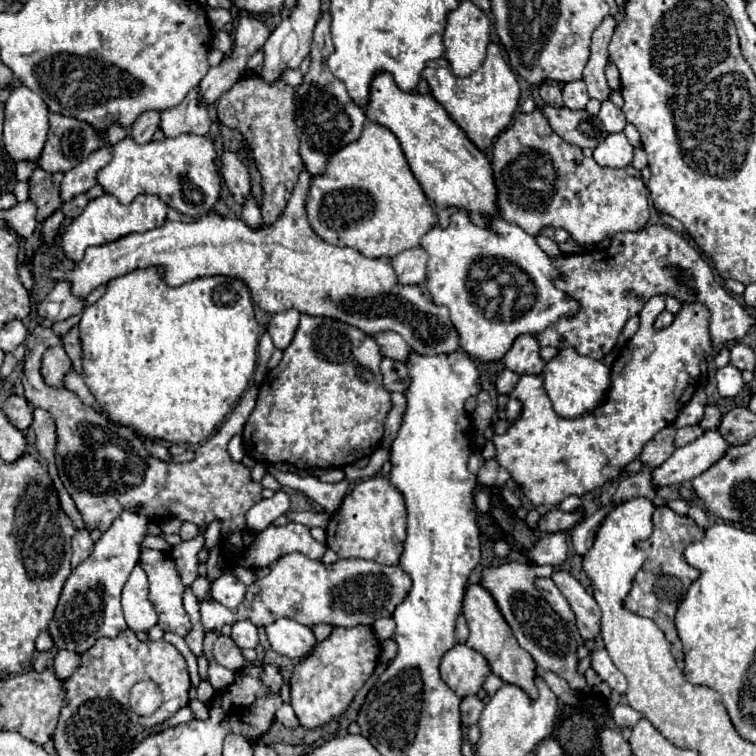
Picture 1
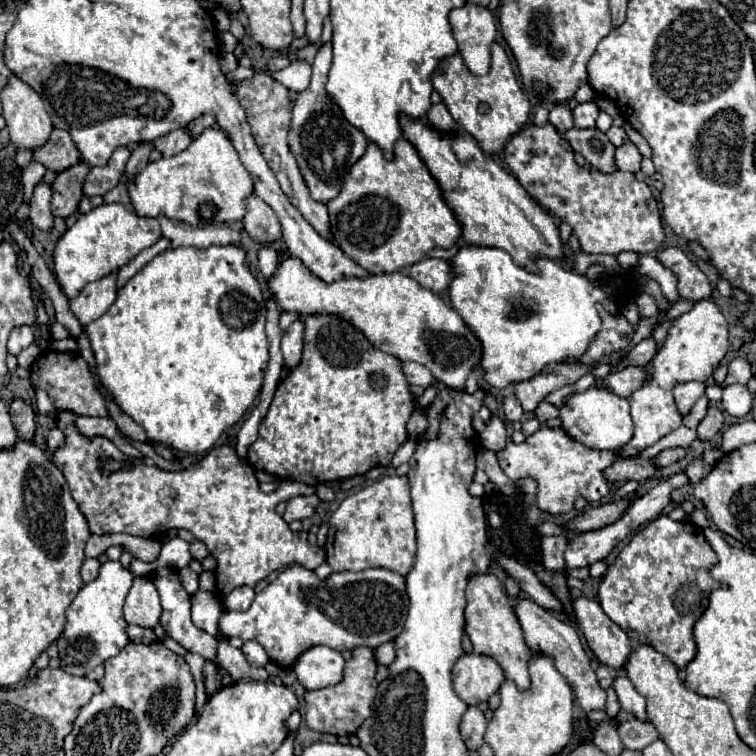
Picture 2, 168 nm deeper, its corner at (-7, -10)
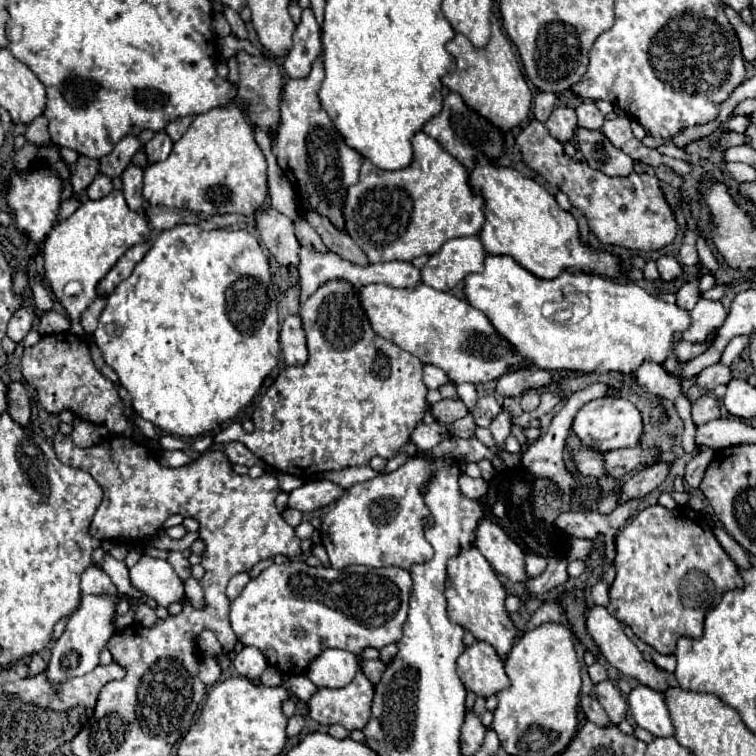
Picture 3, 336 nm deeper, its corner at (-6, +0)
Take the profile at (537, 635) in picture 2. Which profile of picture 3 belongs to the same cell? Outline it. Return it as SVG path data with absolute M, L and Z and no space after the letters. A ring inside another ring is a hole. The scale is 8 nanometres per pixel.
M610 680L596 684L596 686L594 686L594 696L598 698L598 702L602 704L602 708L604 708L606 714L610 716L610 722L612 722L612 724L618 726L618 724L626 718L626 714L628 714L628 704L626 704L622 692L620 692Z

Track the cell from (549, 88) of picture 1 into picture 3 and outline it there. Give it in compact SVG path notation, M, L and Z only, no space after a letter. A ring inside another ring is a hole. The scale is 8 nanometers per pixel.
M556 108L550 118L546 120L546 128L550 136L554 136L558 142L566 144L574 140L576 132L576 112L572 108Z

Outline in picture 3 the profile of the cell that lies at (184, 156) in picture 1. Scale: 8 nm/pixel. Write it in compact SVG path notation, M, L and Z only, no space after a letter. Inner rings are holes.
M230 102L226 106L218 106L206 114L196 116L190 128L184 132L184 136L178 142L174 142L170 156L164 162L156 162L144 168L144 198L152 206L182 208L190 212L202 212L208 216L232 212L252 216L264 206L268 196L266 168L268 168L266 158L254 140L254 130L250 122L244 118L238 104Z

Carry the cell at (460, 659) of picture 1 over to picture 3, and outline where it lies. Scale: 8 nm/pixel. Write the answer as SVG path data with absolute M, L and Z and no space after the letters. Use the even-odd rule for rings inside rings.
M474 642L458 658L458 676L476 696L488 698L510 686L504 660L486 642Z

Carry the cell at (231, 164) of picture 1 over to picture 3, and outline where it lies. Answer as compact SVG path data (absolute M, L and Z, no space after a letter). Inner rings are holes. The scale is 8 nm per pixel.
M266 208L256 214L256 232L280 266L286 266L288 270L298 266L300 244L294 236L292 220L274 208Z

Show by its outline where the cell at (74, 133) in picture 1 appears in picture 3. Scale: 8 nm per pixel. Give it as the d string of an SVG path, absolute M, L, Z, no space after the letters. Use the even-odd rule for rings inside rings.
M38 116L34 118L28 128L26 128L26 140L32 142L32 144L38 144L38 146L44 146L44 144L50 144L50 136L48 136L48 120L44 116Z

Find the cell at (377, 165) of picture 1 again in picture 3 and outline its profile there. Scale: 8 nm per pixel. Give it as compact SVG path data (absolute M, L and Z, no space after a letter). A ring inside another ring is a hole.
M418 132L412 138L412 148L414 160L404 170L386 172L364 160L360 170L360 182L348 188L344 206L346 230L350 238L366 252L372 264L392 260L410 262L416 256L432 256L434 252L438 252L438 248L442 248L446 240L458 236L474 236L484 226L484 198L472 190L468 182L470 172L454 156L450 156L434 138L426 136L424 132Z

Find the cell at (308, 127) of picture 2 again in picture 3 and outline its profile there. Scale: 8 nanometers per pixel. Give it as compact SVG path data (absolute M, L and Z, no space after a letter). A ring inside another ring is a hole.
M318 58L312 66L312 72L306 78L300 80L288 80L284 86L284 94L282 94L282 102L280 102L280 124L274 130L272 136L272 152L278 158L278 166L284 170L284 174L288 176L288 180L292 182L292 186L296 188L298 196L300 196L300 208L306 212L318 212L320 216L328 218L338 230L346 232L344 228L344 200L346 200L346 190L358 182L358 172L360 172L360 164L362 158L358 152L354 152L352 148L348 148L342 138L334 132L334 124L330 120L330 116L320 108L320 100L318 100L318 88L324 80L324 68L322 68L322 60Z

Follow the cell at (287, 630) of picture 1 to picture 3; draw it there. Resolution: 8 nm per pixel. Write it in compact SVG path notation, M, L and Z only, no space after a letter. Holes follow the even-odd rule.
M326 648L306 670L306 676L318 688L342 688L350 684L356 670L360 666L360 658L336 648Z

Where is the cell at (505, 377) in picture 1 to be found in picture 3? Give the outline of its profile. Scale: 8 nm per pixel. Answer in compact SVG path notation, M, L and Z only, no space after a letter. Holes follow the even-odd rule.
M502 410L502 412L494 418L494 422L492 422L492 426L490 426L490 432L492 432L492 438L494 438L496 446L498 446L498 448L504 448L504 442L506 442L506 438L510 436L510 412L508 412L508 410Z

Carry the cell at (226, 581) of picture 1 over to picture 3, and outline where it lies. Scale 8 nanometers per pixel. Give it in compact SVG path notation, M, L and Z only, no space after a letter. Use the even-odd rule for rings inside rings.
M236 574L230 582L228 582L228 588L226 588L226 596L228 596L228 600L234 600L242 590L244 590L244 586L250 582L250 576L248 574Z

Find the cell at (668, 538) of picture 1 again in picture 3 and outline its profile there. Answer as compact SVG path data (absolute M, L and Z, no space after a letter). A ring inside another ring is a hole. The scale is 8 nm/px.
M656 504L644 508L616 536L614 566L616 580L608 592L608 612L626 626L630 626L644 644L652 646L660 654L672 654L676 650L678 638L682 636L700 638L704 632L704 616L706 612L710 612L710 608L718 606L718 600L722 600L722 592L742 588L742 576L738 576L738 566L724 552L706 518L690 506L678 506L674 510L668 510Z

